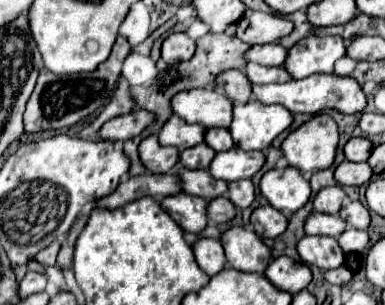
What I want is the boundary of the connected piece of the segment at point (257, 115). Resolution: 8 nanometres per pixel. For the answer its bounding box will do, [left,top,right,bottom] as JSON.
[230,101,292,151]

